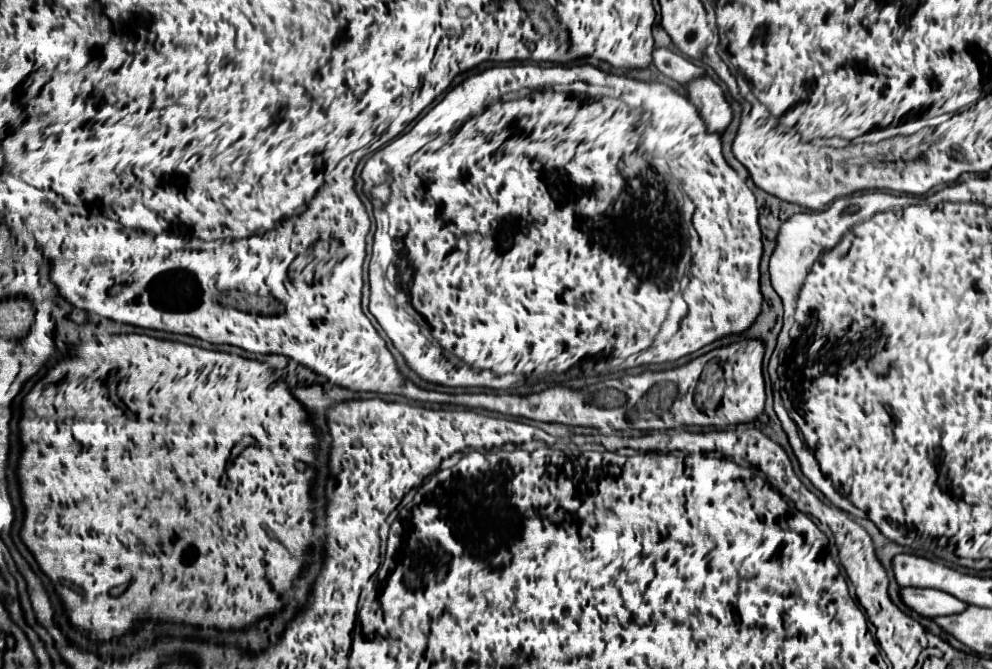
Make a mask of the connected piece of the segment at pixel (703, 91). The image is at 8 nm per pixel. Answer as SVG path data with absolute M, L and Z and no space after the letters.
M696 79L688 85L688 99L696 105L700 117L704 113L704 123L710 133L722 135L732 123L732 105L726 101L724 91L710 79Z

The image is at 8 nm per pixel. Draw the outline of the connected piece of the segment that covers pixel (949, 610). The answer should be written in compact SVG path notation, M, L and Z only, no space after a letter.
M906 587L900 591L902 601L914 609L916 613L924 617L940 617L940 615L954 615L966 609L968 605L964 601L958 601L956 597L950 597L948 593L936 591L936 589L916 589Z

